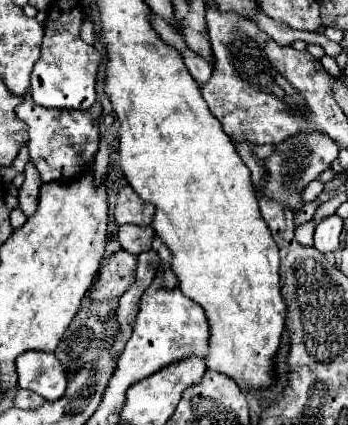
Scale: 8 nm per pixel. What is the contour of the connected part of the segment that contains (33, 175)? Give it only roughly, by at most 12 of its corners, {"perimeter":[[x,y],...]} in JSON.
{"perimeter":[[25,165],[25,181],[19,189],[19,205],[25,215],[35,211],[39,173]]}

